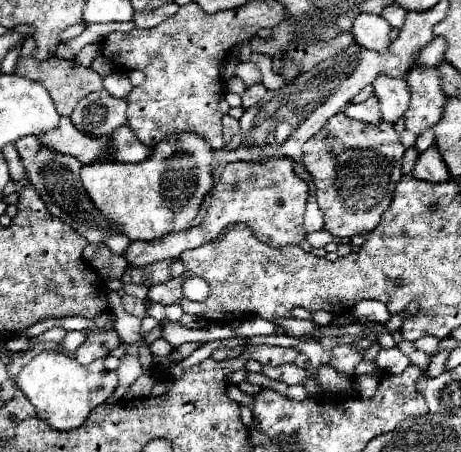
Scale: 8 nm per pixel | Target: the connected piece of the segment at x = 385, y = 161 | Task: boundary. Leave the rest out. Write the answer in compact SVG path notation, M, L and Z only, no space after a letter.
M338 113L326 121L322 131L318 131L312 139L304 143L304 167L314 177L316 185L316 199L324 213L326 231L334 237L354 237L370 233L378 227L378 221L386 207L392 201L394 187L400 181L402 173L402 159L406 147L400 143L400 133L394 129L392 123L380 121L376 125L354 121L344 113Z

